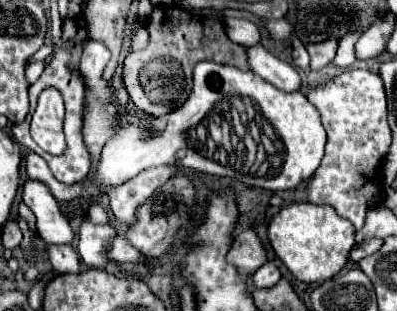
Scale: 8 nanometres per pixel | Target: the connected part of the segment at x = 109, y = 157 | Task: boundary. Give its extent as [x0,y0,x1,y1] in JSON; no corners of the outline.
[26,60,326,204]

